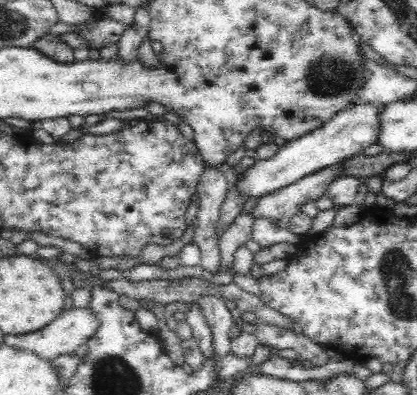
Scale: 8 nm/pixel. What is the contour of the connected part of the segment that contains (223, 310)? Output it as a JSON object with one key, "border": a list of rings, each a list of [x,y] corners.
{"border":[[[204,296],[195,300],[212,329],[212,341],[214,341],[212,360],[214,361],[231,350],[231,340],[228,334],[234,326],[234,320],[224,300],[222,296]]]}

